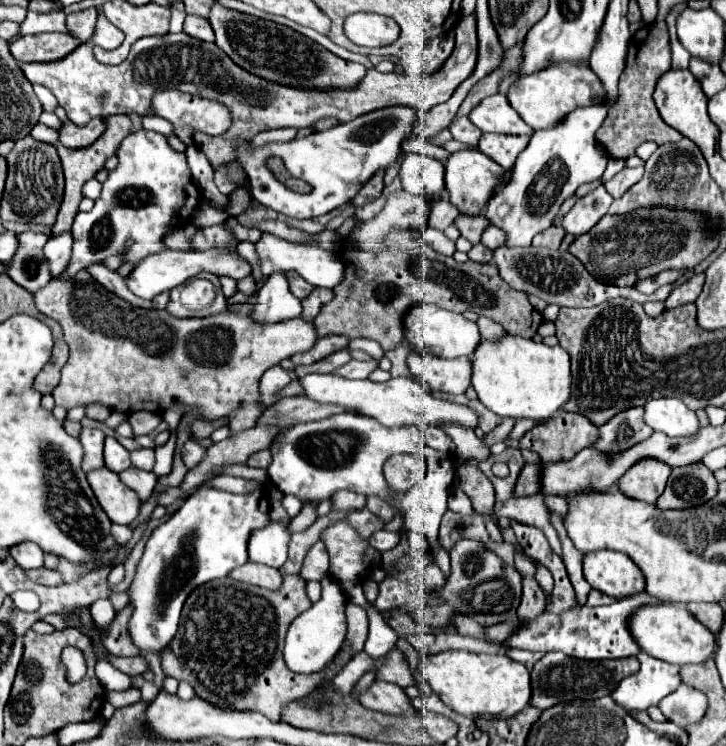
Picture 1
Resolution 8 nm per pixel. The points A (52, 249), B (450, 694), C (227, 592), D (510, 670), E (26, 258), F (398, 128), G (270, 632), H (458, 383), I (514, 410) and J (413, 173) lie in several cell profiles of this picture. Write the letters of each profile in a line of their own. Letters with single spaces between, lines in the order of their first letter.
A
B D
C G
E
F
H
I
J

